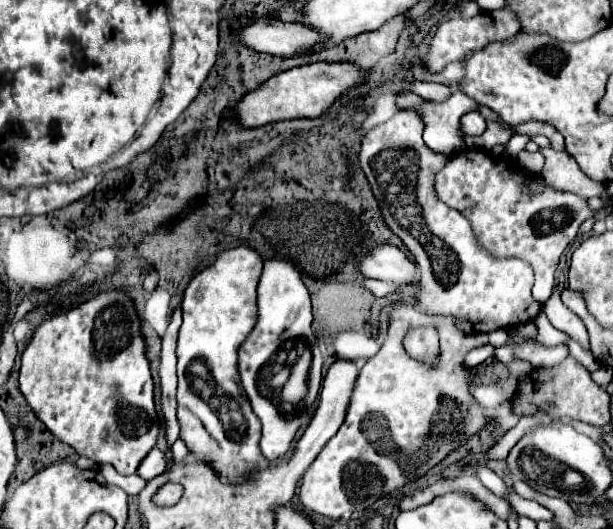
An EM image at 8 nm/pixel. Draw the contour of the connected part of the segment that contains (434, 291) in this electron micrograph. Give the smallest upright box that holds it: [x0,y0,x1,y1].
[359,109,541,331]

